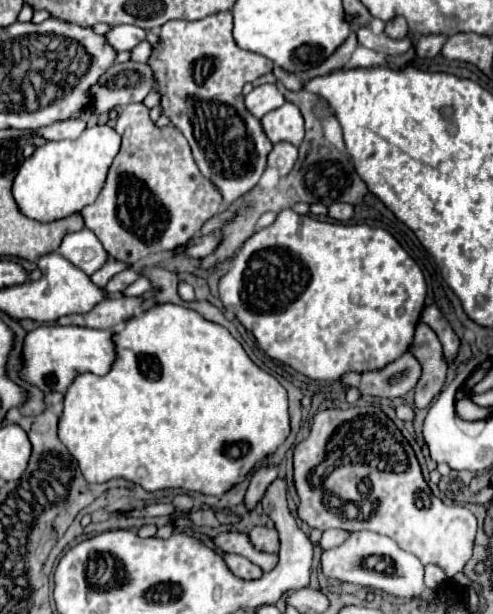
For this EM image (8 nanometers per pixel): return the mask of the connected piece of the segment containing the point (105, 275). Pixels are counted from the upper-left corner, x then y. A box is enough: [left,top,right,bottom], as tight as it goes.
[91,260,131,286]

